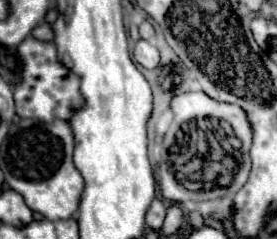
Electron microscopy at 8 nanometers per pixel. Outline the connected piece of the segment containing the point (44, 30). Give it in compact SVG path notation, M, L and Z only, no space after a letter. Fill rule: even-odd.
M43 22L43 24L39 24L39 26L33 30L33 36L35 36L37 40L43 40L43 42L51 42L51 40L55 38L55 32L53 32L51 24Z

